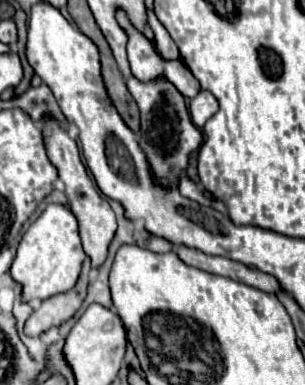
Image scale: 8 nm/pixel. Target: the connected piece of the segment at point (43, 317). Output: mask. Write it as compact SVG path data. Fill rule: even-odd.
M85 257L83 261L83 269L81 269L81 277L77 281L77 285L65 293L59 293L51 299L45 299L39 303L39 307L31 313L31 317L25 321L23 333L25 335L41 335L51 327L57 327L61 323L65 323L67 319L71 319L75 315L75 311L81 307L85 295L87 295L87 283L89 283L89 269L91 269L91 261L89 257Z

